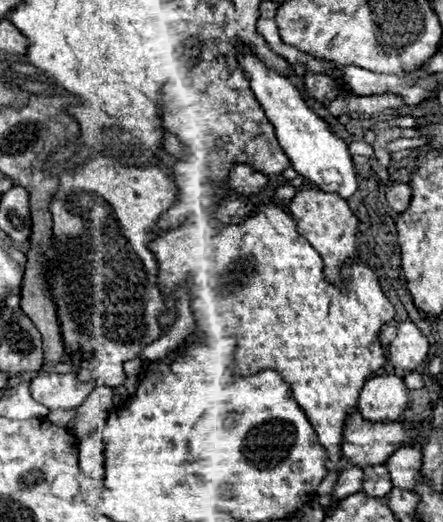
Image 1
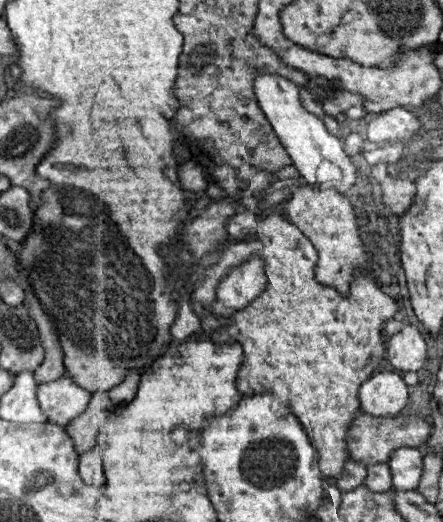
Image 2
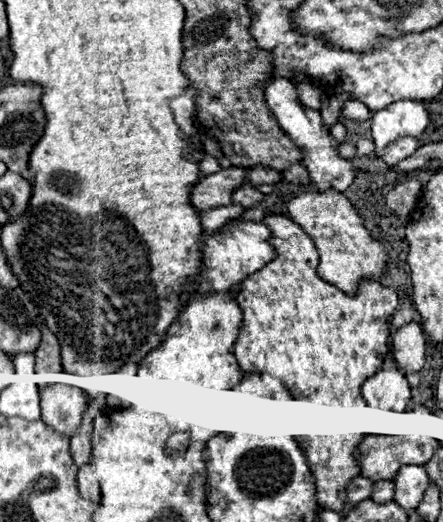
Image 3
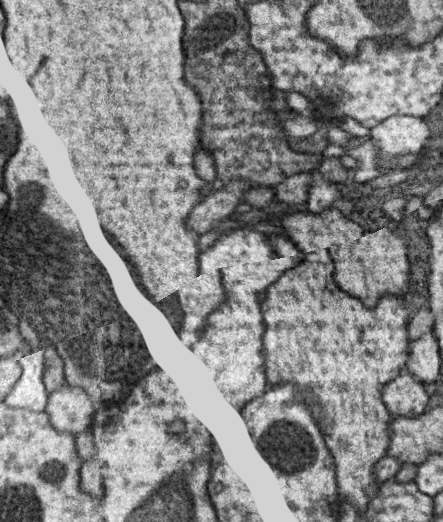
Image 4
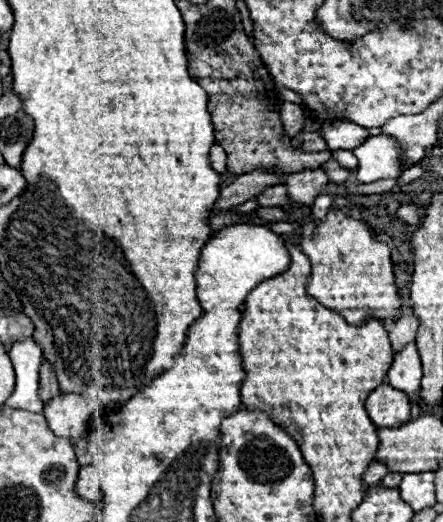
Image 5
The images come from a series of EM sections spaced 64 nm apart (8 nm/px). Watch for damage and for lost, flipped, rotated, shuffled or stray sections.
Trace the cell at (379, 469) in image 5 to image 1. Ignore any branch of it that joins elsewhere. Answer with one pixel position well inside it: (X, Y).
(349, 482)

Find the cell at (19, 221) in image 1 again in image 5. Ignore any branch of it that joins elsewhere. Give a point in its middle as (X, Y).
(5, 183)

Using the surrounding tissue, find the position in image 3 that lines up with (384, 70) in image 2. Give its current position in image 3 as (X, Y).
(388, 61)

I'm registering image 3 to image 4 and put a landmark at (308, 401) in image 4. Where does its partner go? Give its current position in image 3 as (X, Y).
(286, 395)

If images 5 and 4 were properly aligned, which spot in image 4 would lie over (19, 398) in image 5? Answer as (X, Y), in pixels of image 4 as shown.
(24, 397)

